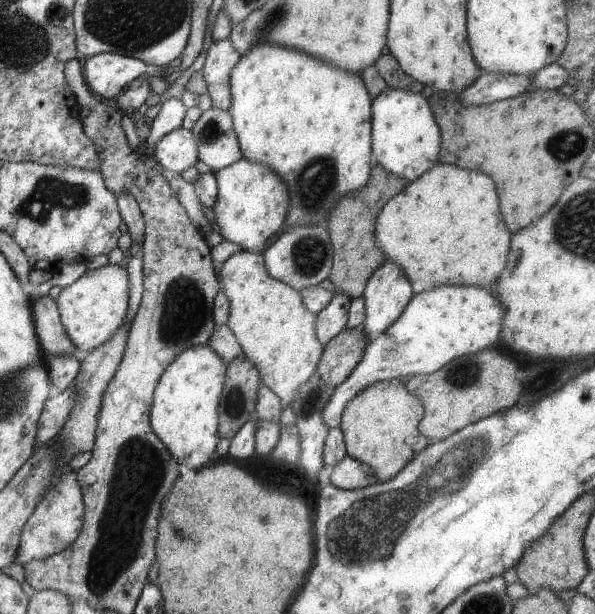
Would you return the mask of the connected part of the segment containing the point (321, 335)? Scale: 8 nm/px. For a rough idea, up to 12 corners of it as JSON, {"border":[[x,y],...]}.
{"border":[[335,292],[317,314],[323,346],[346,327],[351,298]]}

